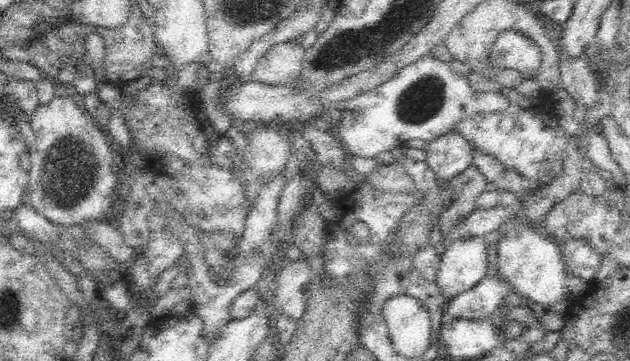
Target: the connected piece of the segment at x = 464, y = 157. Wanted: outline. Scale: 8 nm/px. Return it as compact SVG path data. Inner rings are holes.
M457 131L428 143L425 162L443 185L472 165L474 148Z

